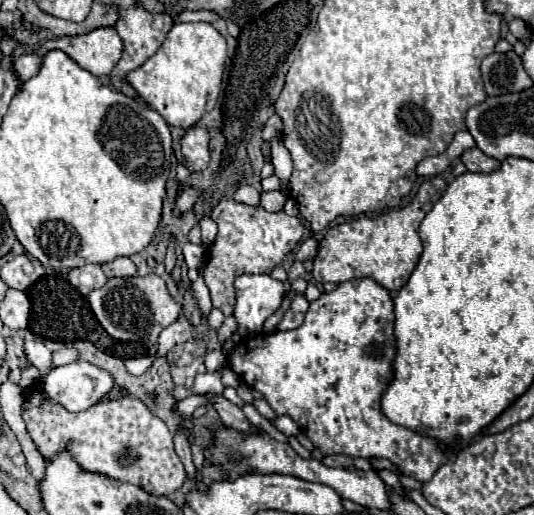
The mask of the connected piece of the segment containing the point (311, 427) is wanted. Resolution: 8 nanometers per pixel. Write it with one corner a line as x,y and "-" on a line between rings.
373,278
349,280
339,284
337,290
321,294
319,300
311,302
305,322
299,328
241,340
237,350
229,356
229,366
233,372
237,368
237,374
253,390
259,390
279,416
291,416
301,432
307,434
315,448
319,448
325,456
347,454
359,458
387,458
407,476
419,482
427,482
433,478
437,468
453,456
453,452
443,450
443,444
435,438
421,436
405,426
391,422
381,412
381,398
395,376
393,362
397,346
393,326
395,314
389,290
385,290

